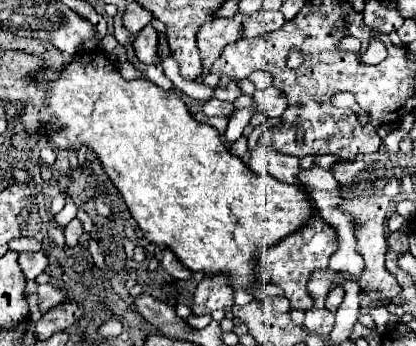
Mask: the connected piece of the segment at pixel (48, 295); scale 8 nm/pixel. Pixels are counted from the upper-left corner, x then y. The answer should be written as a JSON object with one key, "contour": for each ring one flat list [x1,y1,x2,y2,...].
{"contour":[[50,283,46,285,38,285,38,309,42,313,46,313,50,307,64,303,64,293,56,287,52,287]]}

